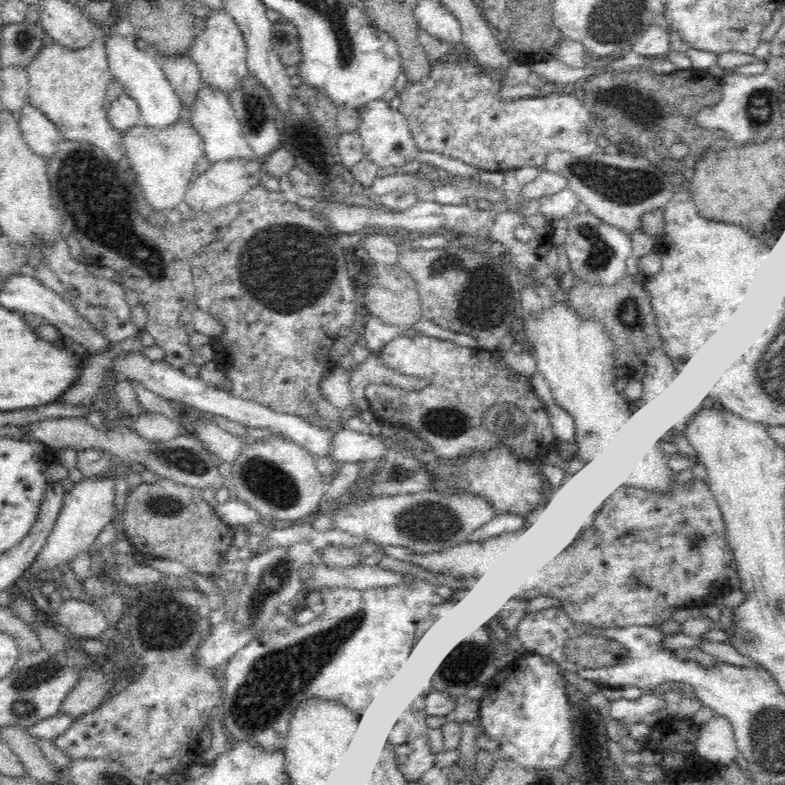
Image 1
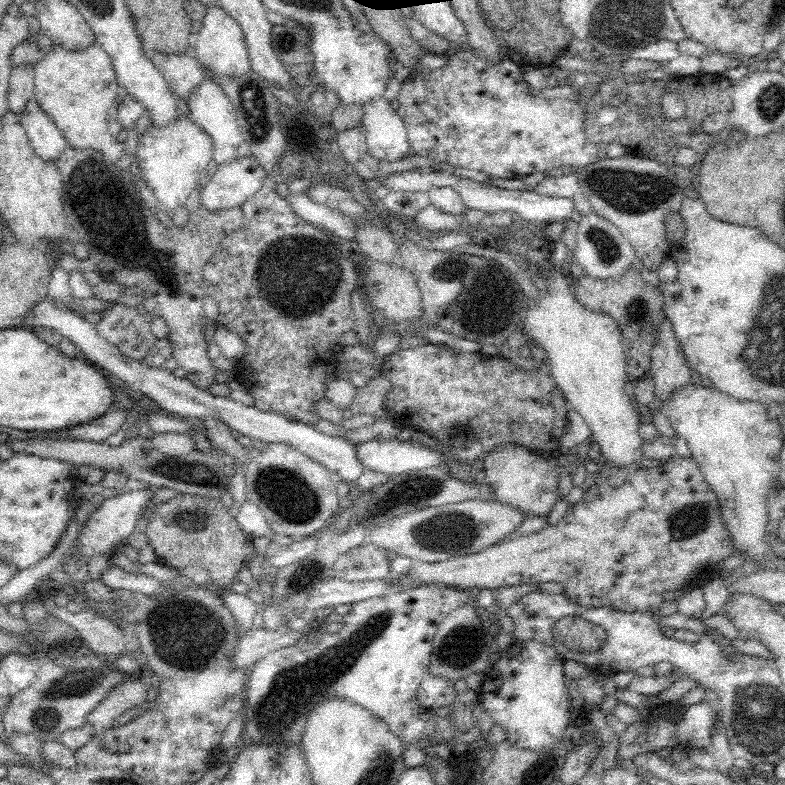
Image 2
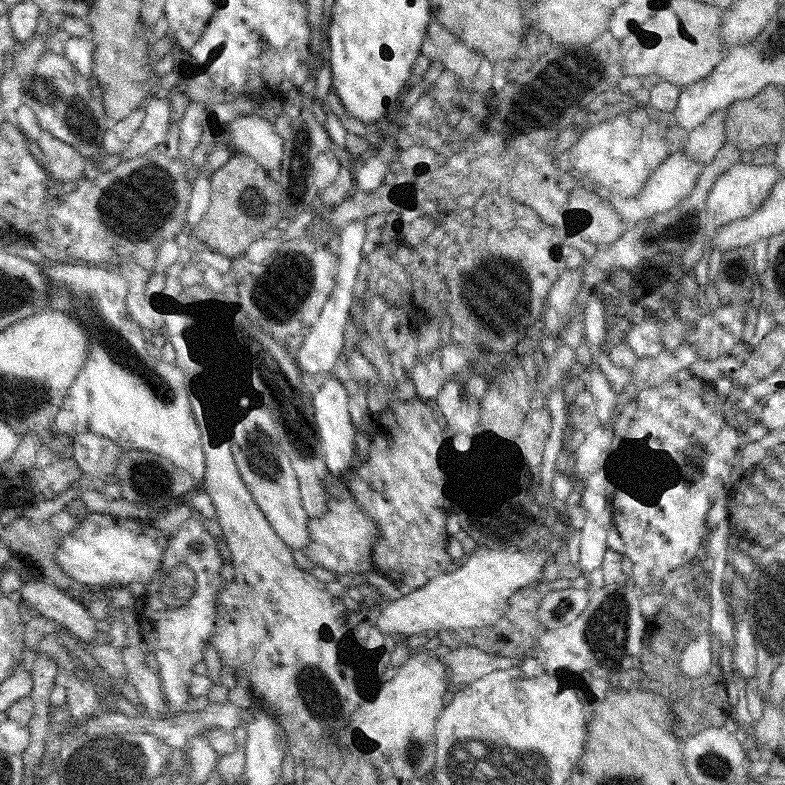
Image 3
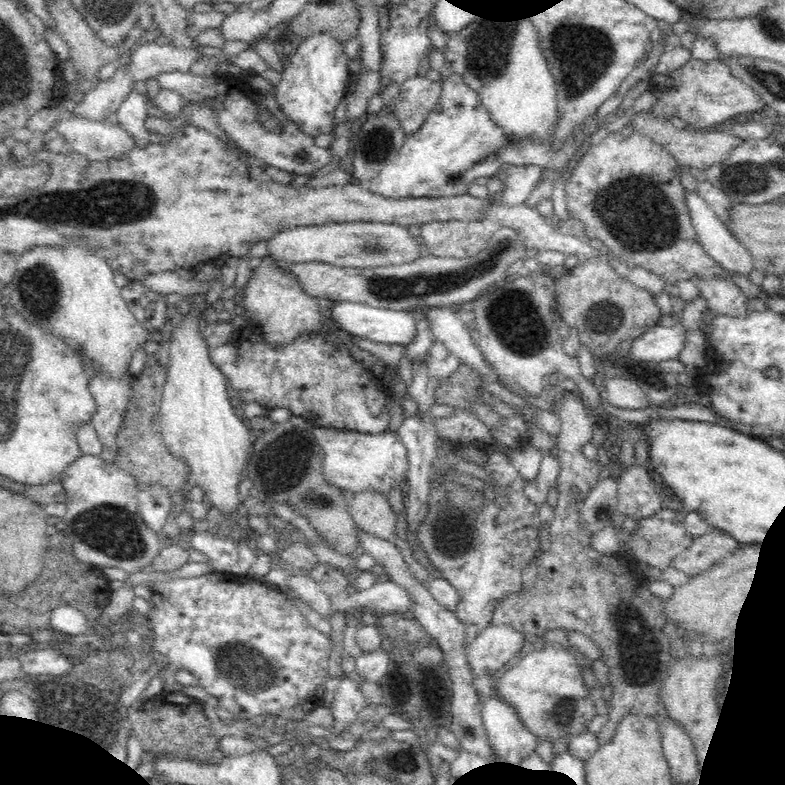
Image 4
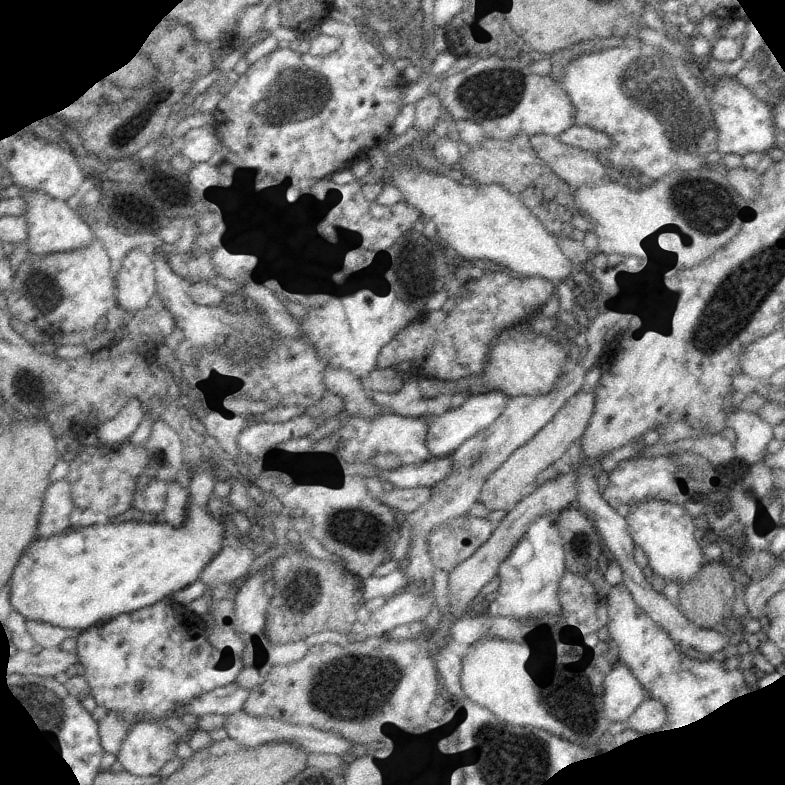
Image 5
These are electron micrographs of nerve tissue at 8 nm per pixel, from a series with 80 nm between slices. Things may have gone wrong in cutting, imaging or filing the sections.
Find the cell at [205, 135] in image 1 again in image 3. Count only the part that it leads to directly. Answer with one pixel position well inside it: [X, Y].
[675, 177]

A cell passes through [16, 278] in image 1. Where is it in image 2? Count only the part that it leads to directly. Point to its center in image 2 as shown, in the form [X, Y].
[176, 395]

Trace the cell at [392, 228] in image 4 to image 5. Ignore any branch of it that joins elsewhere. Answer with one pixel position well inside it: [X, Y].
[517, 476]

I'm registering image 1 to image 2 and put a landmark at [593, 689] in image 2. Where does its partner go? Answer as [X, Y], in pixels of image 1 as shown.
[601, 702]

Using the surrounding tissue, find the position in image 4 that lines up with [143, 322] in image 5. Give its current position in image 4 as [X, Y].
[514, 622]

